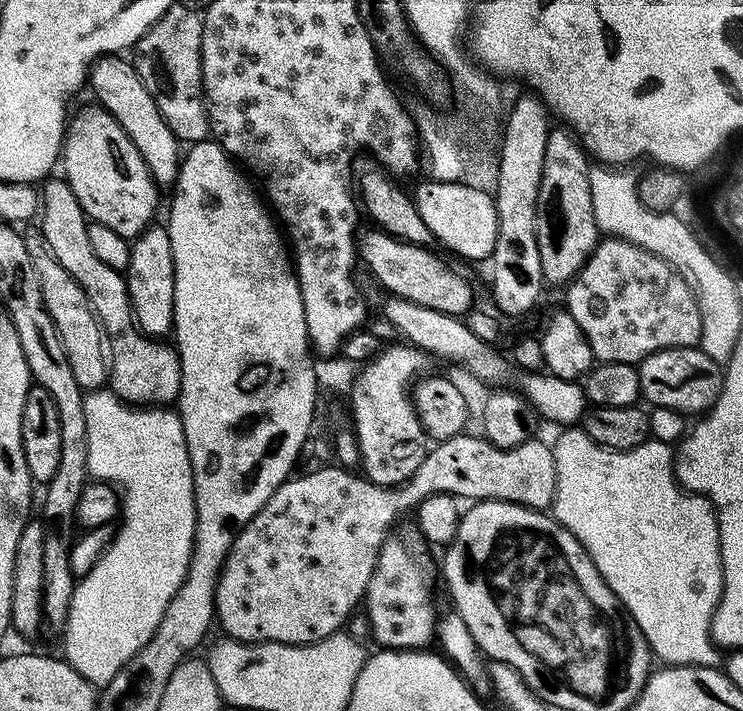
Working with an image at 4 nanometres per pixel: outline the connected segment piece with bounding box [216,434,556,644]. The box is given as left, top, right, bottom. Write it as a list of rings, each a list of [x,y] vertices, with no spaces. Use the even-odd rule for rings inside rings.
[[[461,434],[433,443],[429,447],[426,458],[422,462],[422,466],[418,466],[416,473],[410,477],[407,484],[401,484],[395,490],[387,488],[379,488],[378,485],[372,483],[371,480],[363,475],[357,474],[355,471],[347,470],[342,466],[323,466],[310,474],[300,474],[290,478],[284,482],[271,496],[266,506],[252,518],[250,523],[246,524],[240,532],[237,533],[236,540],[232,543],[232,548],[228,552],[225,560],[224,569],[220,573],[220,578],[216,585],[216,620],[221,624],[223,632],[229,639],[238,642],[256,644],[258,642],[272,642],[284,644],[314,644],[322,639],[326,639],[333,633],[339,631],[347,620],[348,615],[355,610],[363,601],[365,592],[368,591],[368,583],[374,574],[374,566],[378,562],[378,554],[380,547],[384,541],[389,539],[390,533],[393,531],[392,523],[396,520],[399,512],[415,509],[427,496],[455,496],[463,498],[465,496],[468,502],[479,502],[482,500],[505,500],[506,502],[514,502],[521,504],[527,508],[539,508],[548,510],[553,507],[556,498],[556,463],[554,462],[554,454],[551,447],[546,443],[543,444],[539,438],[531,440],[521,440],[513,443],[513,448],[495,448],[488,440],[483,440],[480,436],[468,436],[469,434]]]

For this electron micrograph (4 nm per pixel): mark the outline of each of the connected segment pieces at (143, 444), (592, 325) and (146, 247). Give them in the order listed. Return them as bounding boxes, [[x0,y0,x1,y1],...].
[[62,387,196,686],[566,239,702,365],[126,226,174,338]]

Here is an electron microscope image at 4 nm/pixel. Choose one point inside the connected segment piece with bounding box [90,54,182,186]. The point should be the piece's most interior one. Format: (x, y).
(122, 93)

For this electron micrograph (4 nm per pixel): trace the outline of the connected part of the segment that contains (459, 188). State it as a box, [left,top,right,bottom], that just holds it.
[410,178,496,261]

